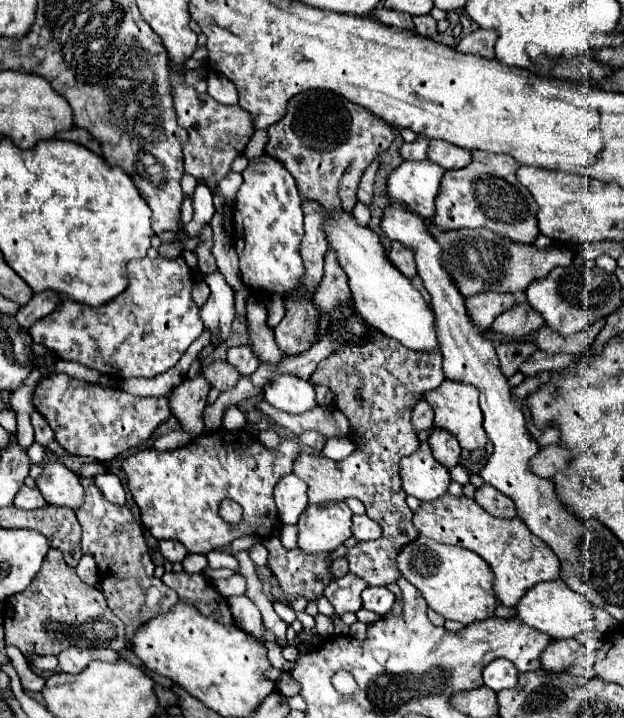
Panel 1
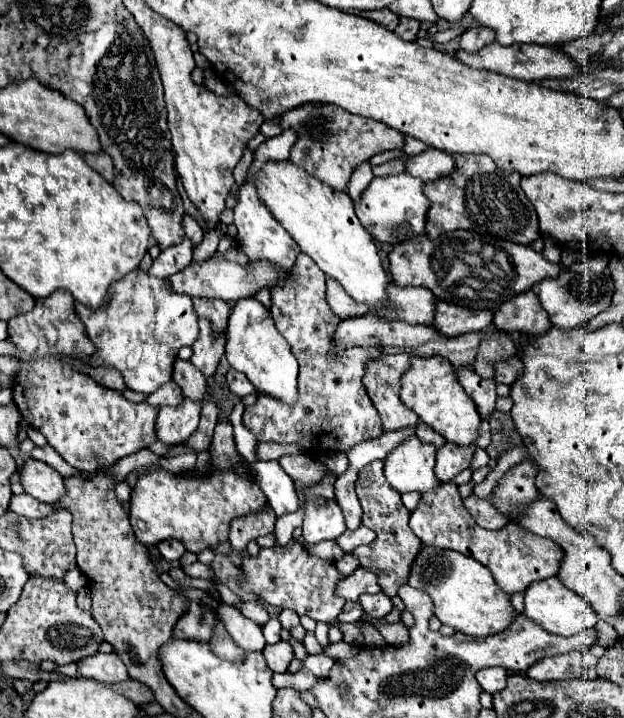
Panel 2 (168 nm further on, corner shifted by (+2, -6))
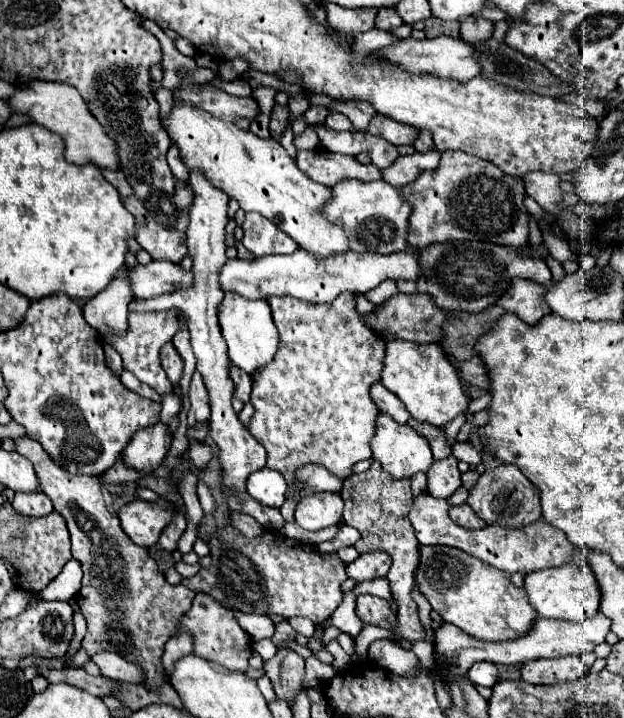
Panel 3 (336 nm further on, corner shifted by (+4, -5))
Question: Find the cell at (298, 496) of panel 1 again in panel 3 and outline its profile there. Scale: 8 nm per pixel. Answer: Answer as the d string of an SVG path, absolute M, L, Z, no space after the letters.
M268 467L254 471L248 481L246 489L250 497L254 497L258 503L266 507L282 507L286 501L286 481L280 471L272 471Z

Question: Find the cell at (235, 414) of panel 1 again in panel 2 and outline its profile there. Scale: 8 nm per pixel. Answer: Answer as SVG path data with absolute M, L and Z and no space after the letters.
M300 254L292 274L294 280L290 280L290 284L284 282L270 292L270 312L276 328L288 340L292 354L300 364L298 404L294 404L294 408L286 408L282 400L270 400L270 396L258 394L256 404L244 410L242 424L256 436L256 440L298 444L306 454L346 454L356 442L360 444L364 440L378 438L384 432L380 416L362 386L366 364L370 360L378 360L382 352L368 346L336 350L332 338L342 318L334 316L326 304L324 272L314 264L314 260L310 260L310 256Z

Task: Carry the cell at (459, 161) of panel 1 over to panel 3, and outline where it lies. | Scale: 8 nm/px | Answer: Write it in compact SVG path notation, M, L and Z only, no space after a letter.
M436 149L398 157L388 169L384 169L384 181L392 183L394 187L404 187L406 183L412 183L422 171L434 171L438 165L440 153Z

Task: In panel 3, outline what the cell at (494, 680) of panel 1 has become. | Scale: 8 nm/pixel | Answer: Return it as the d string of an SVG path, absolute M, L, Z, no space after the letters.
M476 663L470 667L468 677L474 685L482 685L482 687L494 687L498 681L498 669L494 663Z

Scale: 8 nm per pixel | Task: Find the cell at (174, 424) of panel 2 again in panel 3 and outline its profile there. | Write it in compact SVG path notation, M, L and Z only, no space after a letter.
M156 423L152 427L140 429L132 437L132 443L124 449L122 459L132 469L154 473L170 449L172 437L174 433L164 423Z

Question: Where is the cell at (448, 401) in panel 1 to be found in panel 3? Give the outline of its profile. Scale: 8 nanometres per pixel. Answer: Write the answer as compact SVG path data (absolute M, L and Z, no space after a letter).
M388 341L382 379L384 387L392 391L422 423L430 423L436 427L444 427L452 423L458 415L468 413L468 397L462 391L462 383L458 379L456 369L446 359L446 353L440 345L420 345L412 341Z

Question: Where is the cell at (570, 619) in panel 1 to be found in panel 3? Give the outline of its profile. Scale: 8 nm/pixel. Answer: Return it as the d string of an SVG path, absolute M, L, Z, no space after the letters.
M566 563L558 569L544 569L544 571L534 571L532 575L526 575L524 591L530 605L536 607L538 617L544 617L544 619L580 623L584 619L594 617L600 607L600 601L598 601L600 593L596 587L596 579L592 579L592 571L576 563Z

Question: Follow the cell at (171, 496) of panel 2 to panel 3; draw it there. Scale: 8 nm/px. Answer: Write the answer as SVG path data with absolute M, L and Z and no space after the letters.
M158 495L156 501L136 499L118 509L120 523L124 525L124 533L136 543L150 547L158 543L160 533L172 521L178 507L164 495Z

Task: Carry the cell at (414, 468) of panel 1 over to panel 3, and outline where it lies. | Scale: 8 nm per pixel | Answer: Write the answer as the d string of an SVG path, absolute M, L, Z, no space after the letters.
M378 415L378 429L376 437L372 439L372 457L378 459L384 471L390 473L394 479L408 479L420 471L426 473L434 463L428 441L418 435L410 425L400 425L388 415Z

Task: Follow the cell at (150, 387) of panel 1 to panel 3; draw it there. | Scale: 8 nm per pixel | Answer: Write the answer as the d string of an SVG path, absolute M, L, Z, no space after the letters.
M172 391L172 393L166 393L162 395L162 413L160 413L160 421L162 423L170 423L182 409L182 401L180 397Z

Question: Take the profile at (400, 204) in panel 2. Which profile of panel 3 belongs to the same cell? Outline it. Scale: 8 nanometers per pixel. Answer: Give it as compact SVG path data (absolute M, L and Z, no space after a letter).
M348 179L332 187L332 193L336 195L336 199L332 199L332 203L324 207L324 211L328 211L328 219L332 219L332 223L344 227L352 243L352 249L356 253L374 251L374 253L390 255L390 253L406 251L410 247L408 245L408 231L410 231L408 221L410 221L412 205L402 195L400 187L394 187L386 183L384 179L372 181L372 183Z

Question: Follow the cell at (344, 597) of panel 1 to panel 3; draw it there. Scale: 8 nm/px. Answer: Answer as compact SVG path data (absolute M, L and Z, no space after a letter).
M374 551L374 555L360 555L354 563L346 565L346 573L356 583L374 581L378 577L386 577L390 569L390 559L382 551Z

